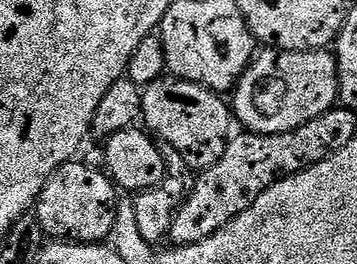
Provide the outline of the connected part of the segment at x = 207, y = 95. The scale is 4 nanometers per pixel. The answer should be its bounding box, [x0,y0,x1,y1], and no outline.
[142,79,233,171]

